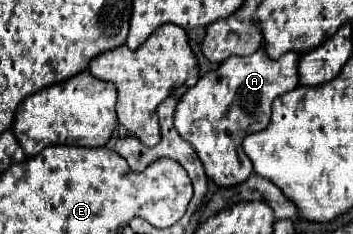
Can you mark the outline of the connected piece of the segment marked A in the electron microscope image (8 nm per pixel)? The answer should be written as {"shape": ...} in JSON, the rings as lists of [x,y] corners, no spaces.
{"shape":[[[264,47],[248,57],[228,57],[180,97],[174,111],[174,127],[194,147],[206,175],[216,185],[238,185],[252,173],[252,161],[240,151],[240,145],[246,135],[262,131],[270,123],[274,99],[298,87],[298,59],[296,51],[288,51],[280,59],[270,59]]]}

